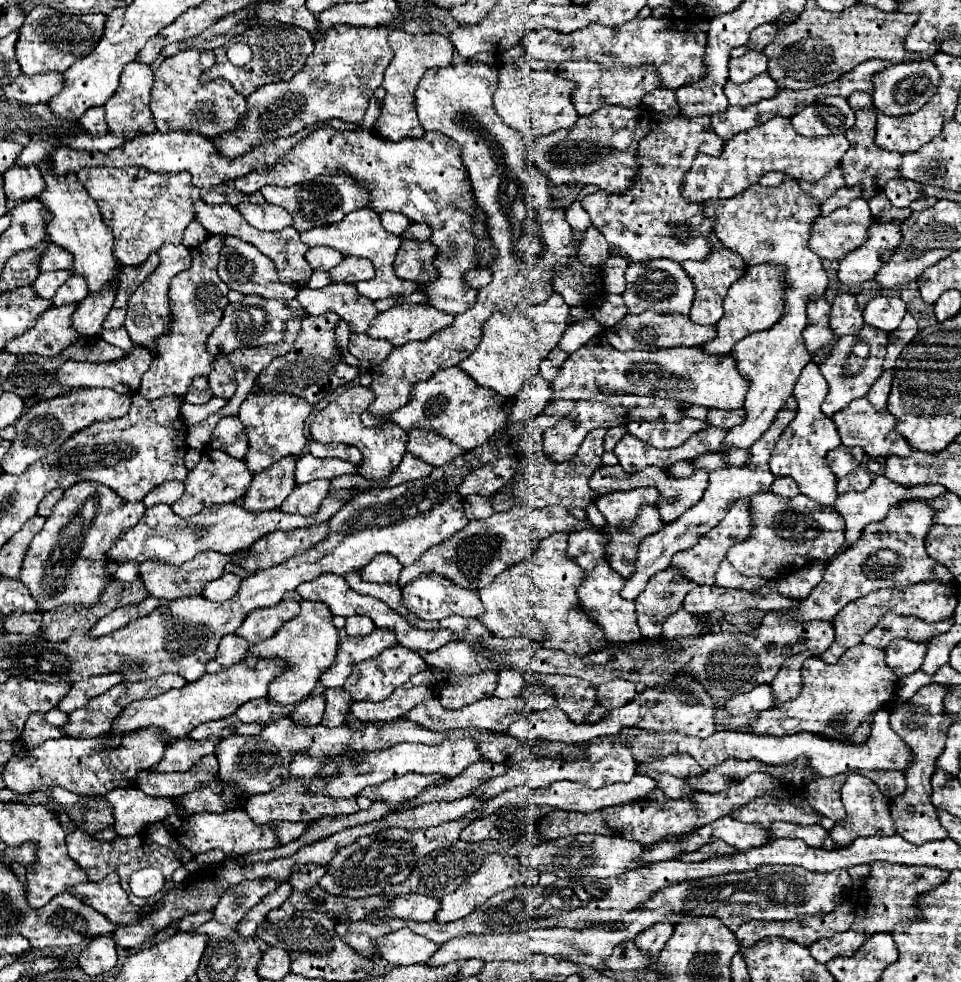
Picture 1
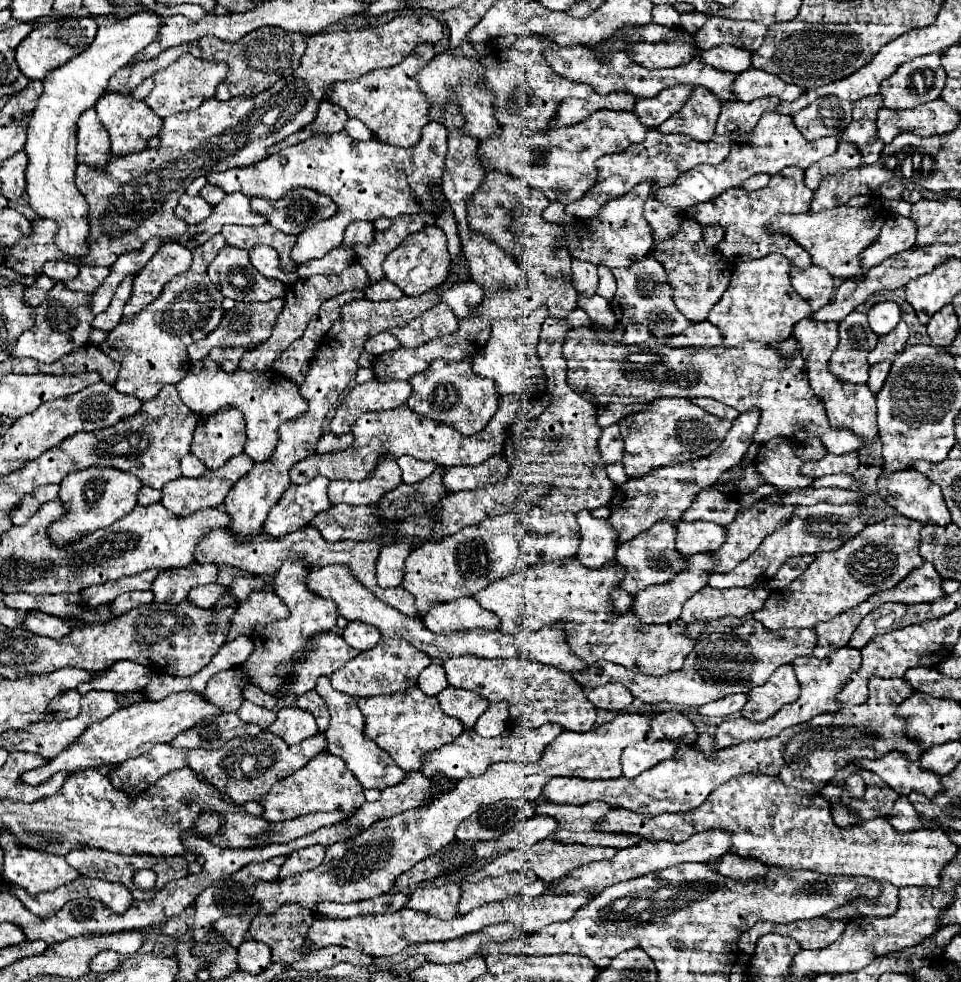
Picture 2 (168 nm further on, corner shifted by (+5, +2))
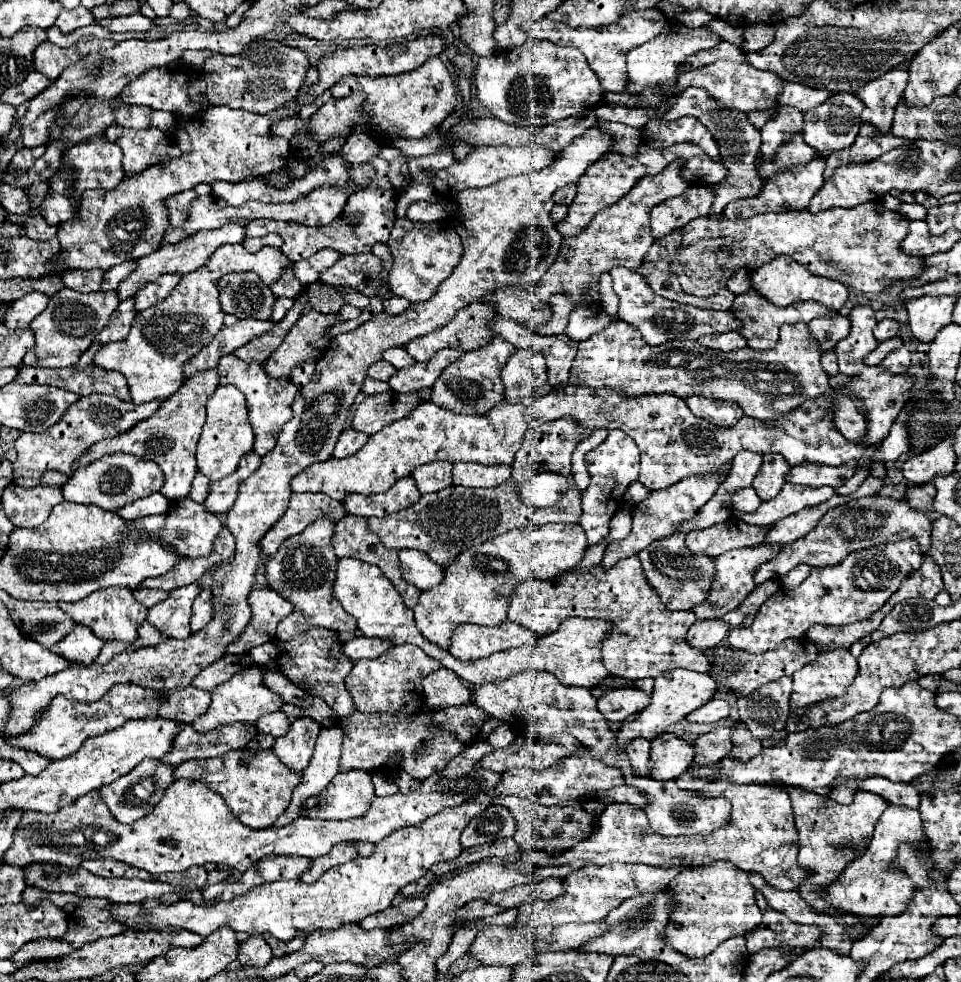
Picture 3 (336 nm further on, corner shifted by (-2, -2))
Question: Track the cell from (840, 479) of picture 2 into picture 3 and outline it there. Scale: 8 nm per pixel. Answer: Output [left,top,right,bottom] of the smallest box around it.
[734,484,836,526]

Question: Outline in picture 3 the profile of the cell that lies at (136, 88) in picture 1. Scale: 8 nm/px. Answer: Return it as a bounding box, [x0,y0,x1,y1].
[104,124,182,174]

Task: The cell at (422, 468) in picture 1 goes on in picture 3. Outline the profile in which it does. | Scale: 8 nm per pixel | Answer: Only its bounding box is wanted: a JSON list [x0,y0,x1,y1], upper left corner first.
[412,460,452,494]

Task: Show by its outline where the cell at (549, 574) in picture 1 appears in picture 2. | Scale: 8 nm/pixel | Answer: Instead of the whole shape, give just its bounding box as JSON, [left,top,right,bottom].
[475,558,695,676]

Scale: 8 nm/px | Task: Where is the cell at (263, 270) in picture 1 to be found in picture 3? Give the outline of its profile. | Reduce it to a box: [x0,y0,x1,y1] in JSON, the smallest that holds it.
[218,272,276,320]

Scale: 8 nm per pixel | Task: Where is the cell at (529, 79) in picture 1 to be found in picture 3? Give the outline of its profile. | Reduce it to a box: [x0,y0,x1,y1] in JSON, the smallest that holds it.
[474,38,602,126]

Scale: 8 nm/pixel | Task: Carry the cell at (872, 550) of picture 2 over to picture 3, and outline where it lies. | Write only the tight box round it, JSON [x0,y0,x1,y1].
[728,538,922,654]

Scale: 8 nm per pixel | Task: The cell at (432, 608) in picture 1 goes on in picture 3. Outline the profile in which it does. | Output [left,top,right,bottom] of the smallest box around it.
[450,622,536,660]

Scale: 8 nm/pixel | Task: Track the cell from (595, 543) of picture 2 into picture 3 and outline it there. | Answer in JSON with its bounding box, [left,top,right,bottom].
[580,430,640,546]

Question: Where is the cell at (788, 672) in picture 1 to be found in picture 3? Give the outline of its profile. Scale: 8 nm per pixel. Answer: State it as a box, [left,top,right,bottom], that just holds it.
[738,676,792,740]

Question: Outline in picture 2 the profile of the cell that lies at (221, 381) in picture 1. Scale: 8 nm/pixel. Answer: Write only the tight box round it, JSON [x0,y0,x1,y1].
[209,348,247,372]

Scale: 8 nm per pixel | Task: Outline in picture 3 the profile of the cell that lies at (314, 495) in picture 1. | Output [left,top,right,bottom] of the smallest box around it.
[262,492,346,556]

